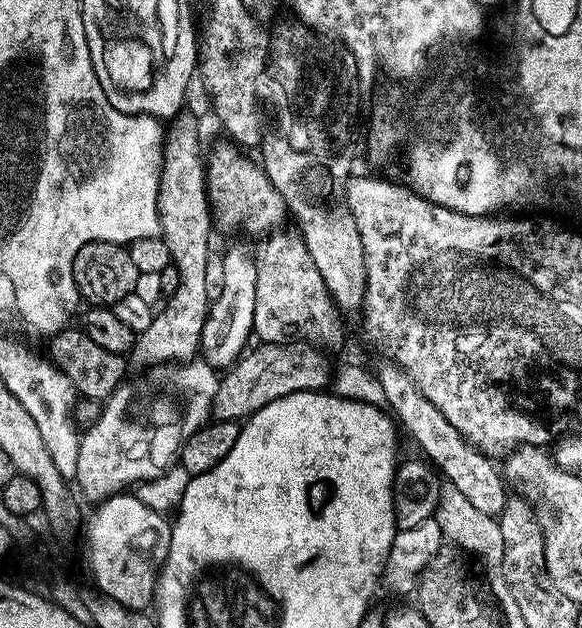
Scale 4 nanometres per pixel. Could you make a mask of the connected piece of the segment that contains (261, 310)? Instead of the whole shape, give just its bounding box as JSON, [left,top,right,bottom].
[253,229,346,351]

